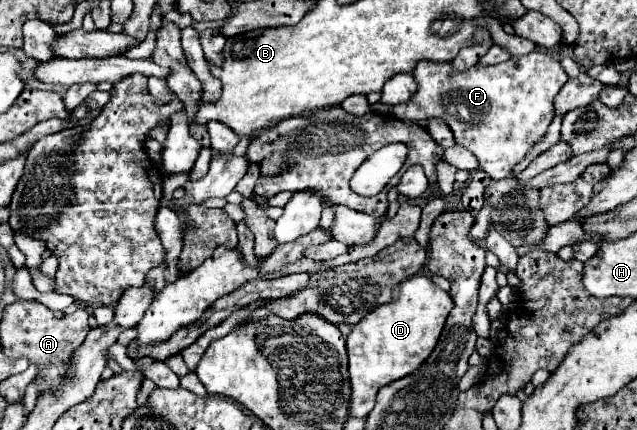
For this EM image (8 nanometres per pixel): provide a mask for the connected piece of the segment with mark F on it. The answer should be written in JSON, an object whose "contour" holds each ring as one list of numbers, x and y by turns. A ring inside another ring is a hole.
{"contour":[[532,51,522,57,510,57,504,63,492,65,492,67,470,67,468,71,454,73,452,75,450,63,432,63,432,61,420,61,414,69,414,79,418,83,418,91,410,101,416,103,402,103,402,105,416,105,416,117,396,117,396,119,432,119,440,117,448,123,448,127,454,133,454,139,458,145,466,147,474,153,474,157,480,163,480,169,484,169,492,179,502,179,512,173,512,169,526,159,526,153,546,135,548,125,554,119,554,97,562,89,562,85,568,81,566,71,562,71,562,65,558,59,554,59,550,53,538,53]]}

